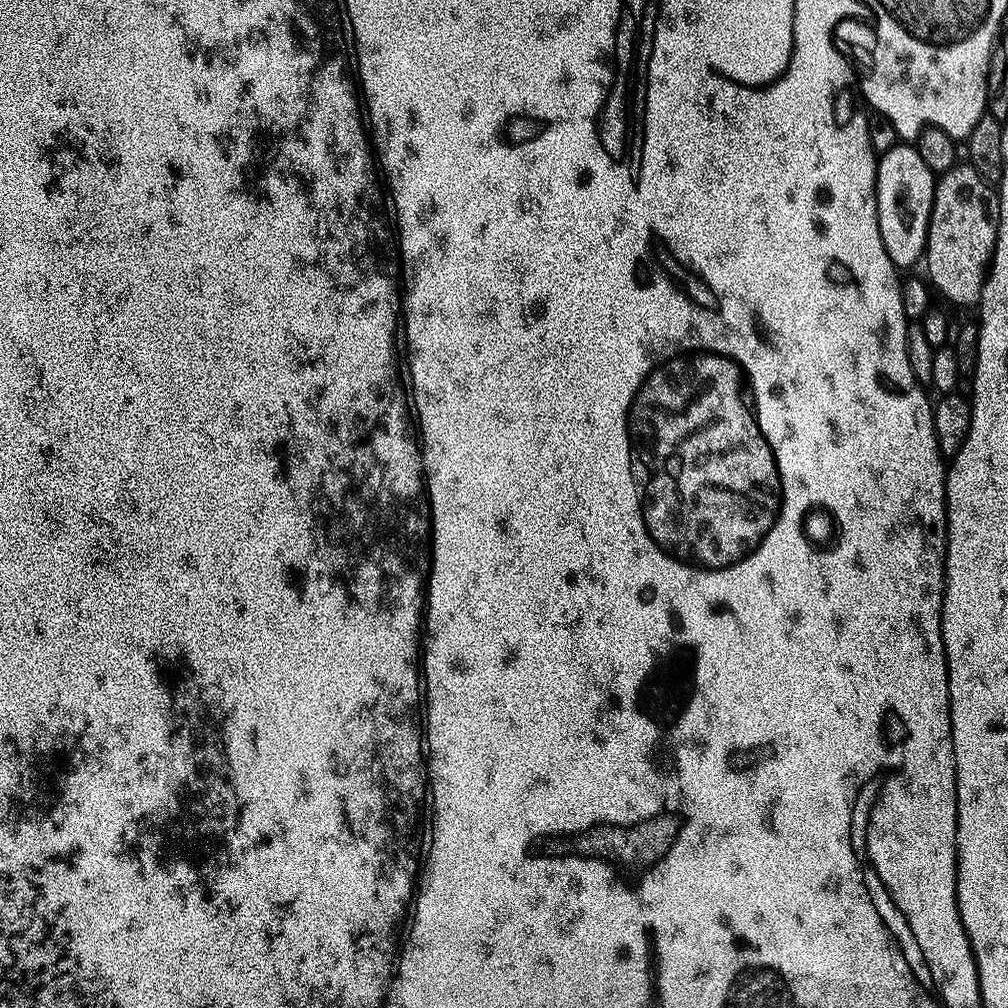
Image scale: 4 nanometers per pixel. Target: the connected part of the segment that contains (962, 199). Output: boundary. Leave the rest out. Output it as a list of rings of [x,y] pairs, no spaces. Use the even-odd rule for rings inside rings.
[[[967,162],[943,173],[935,181],[932,212],[929,214],[926,261],[931,287],[952,304],[975,305],[984,289],[984,277],[996,248],[1000,225],[997,189],[982,179]]]

